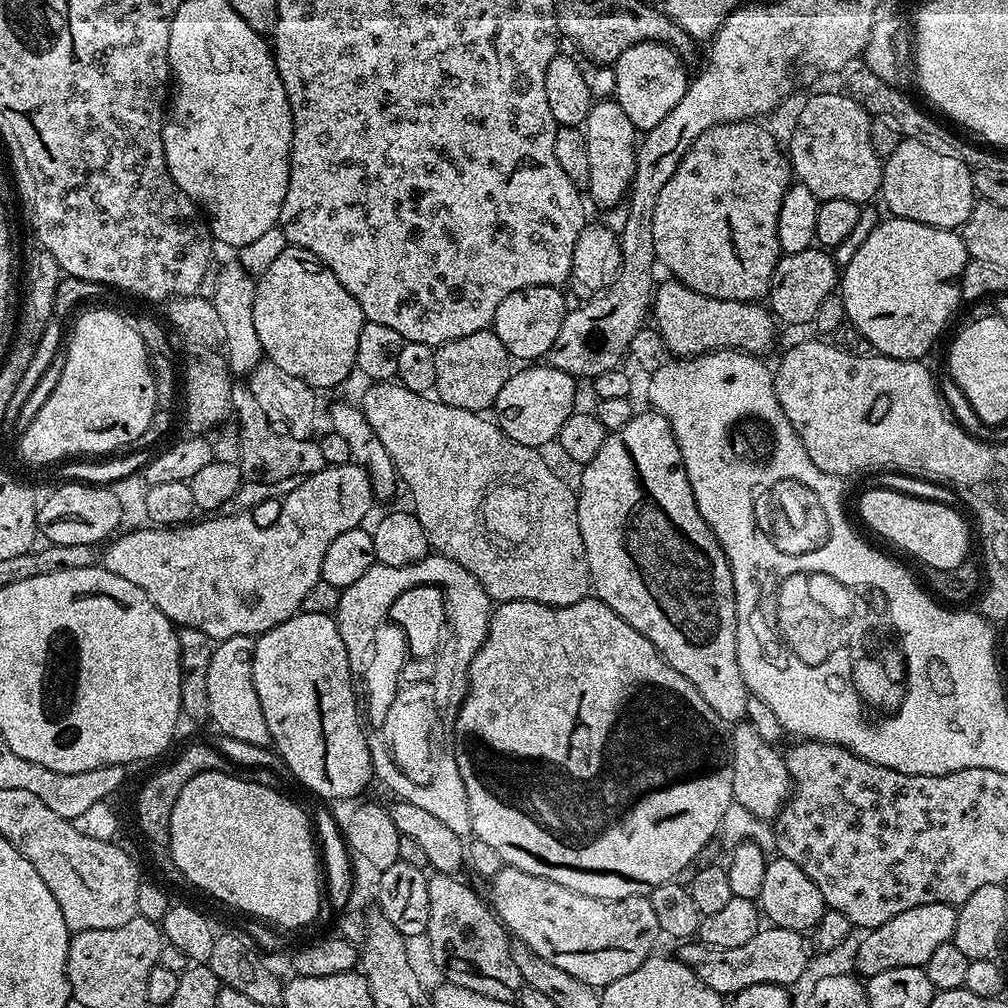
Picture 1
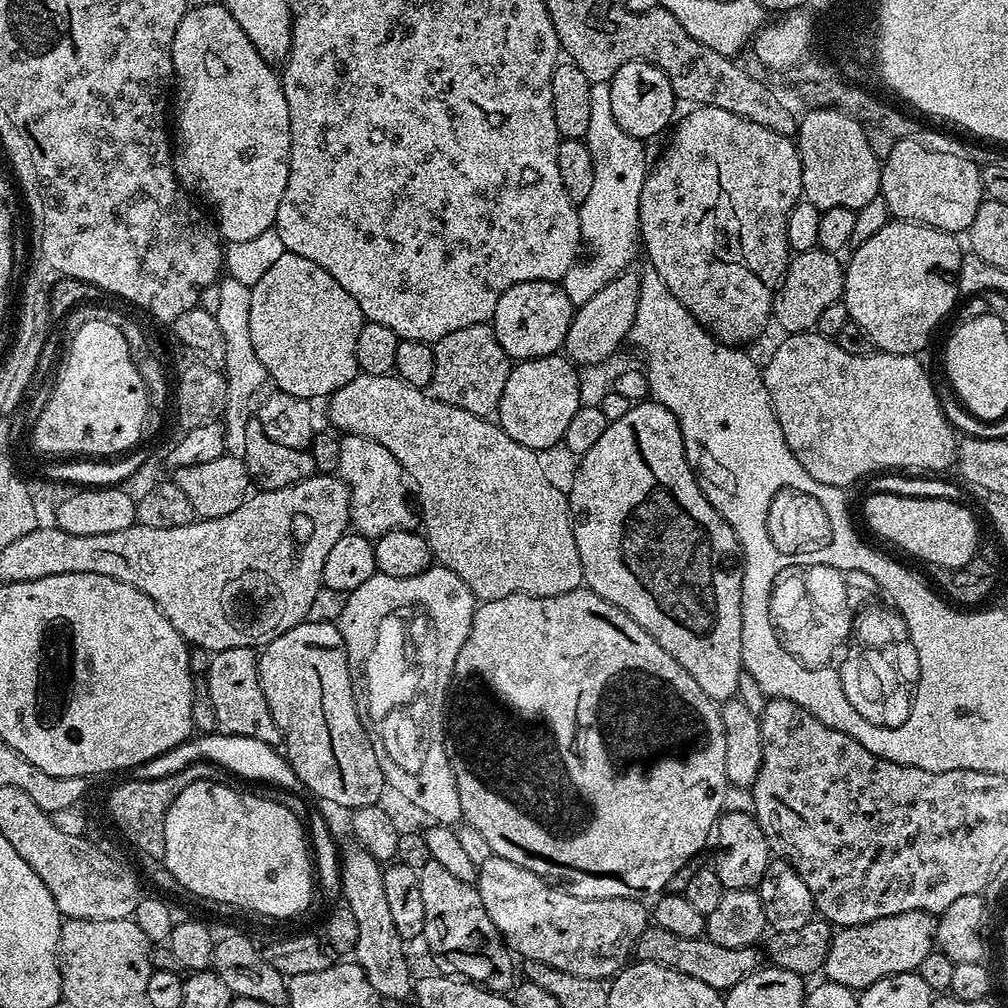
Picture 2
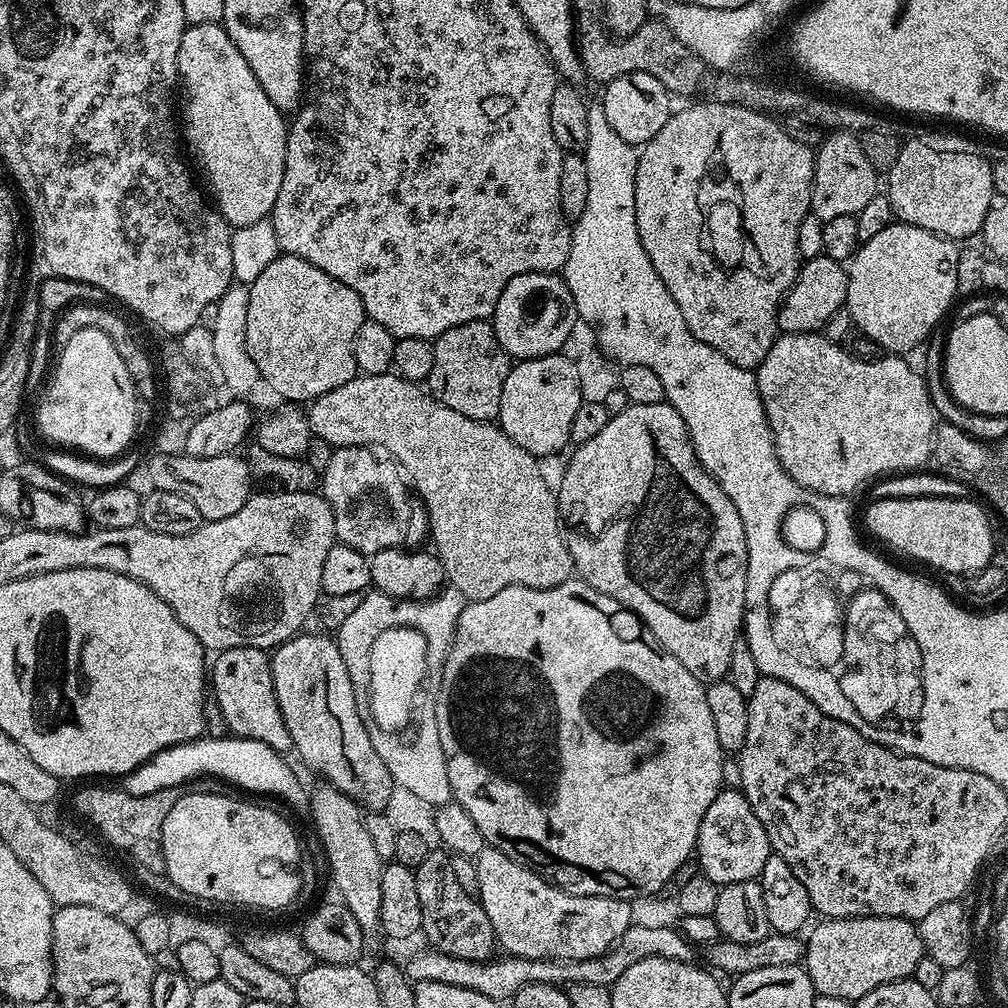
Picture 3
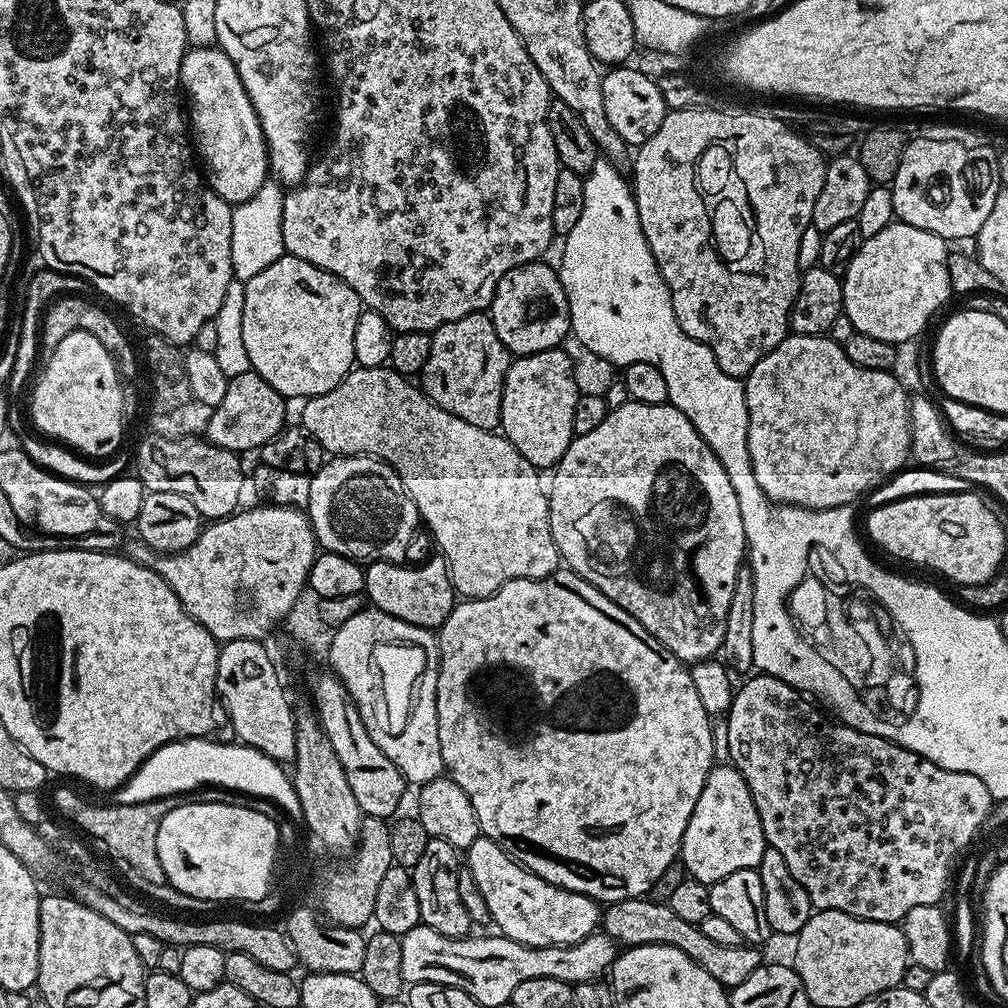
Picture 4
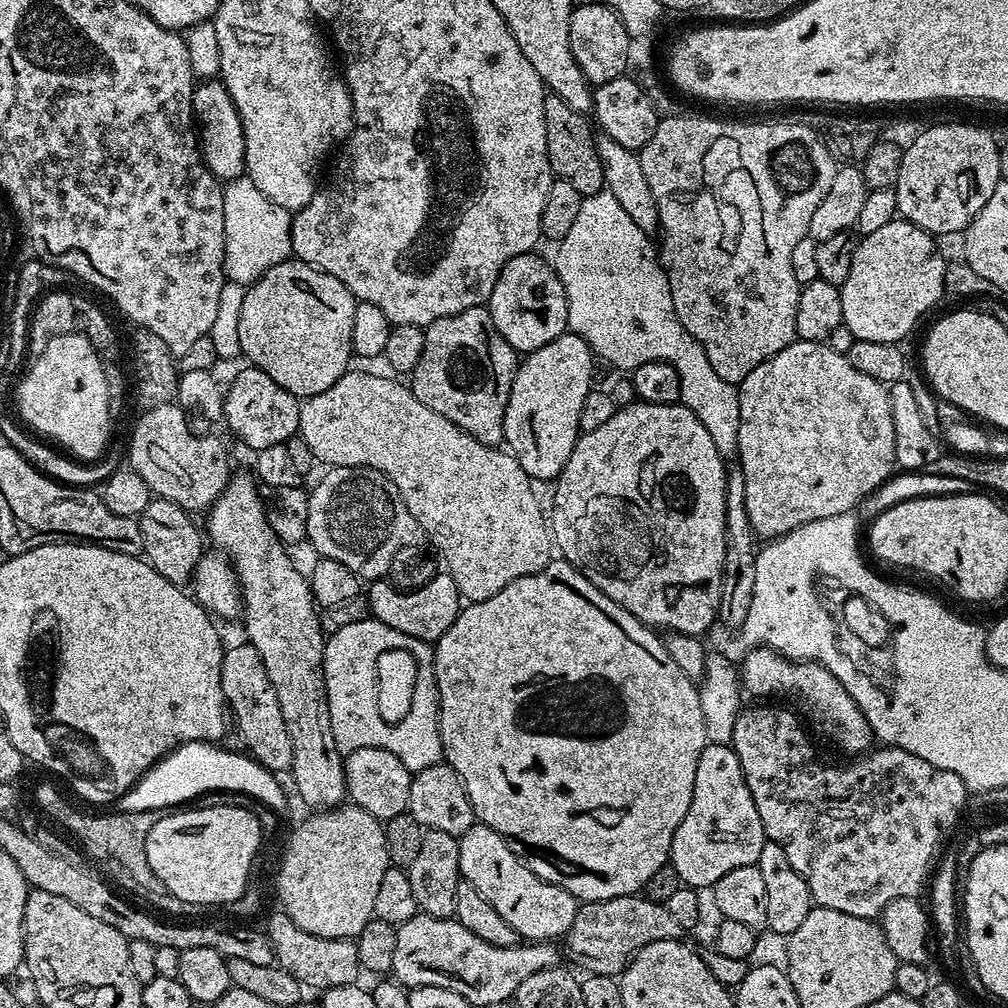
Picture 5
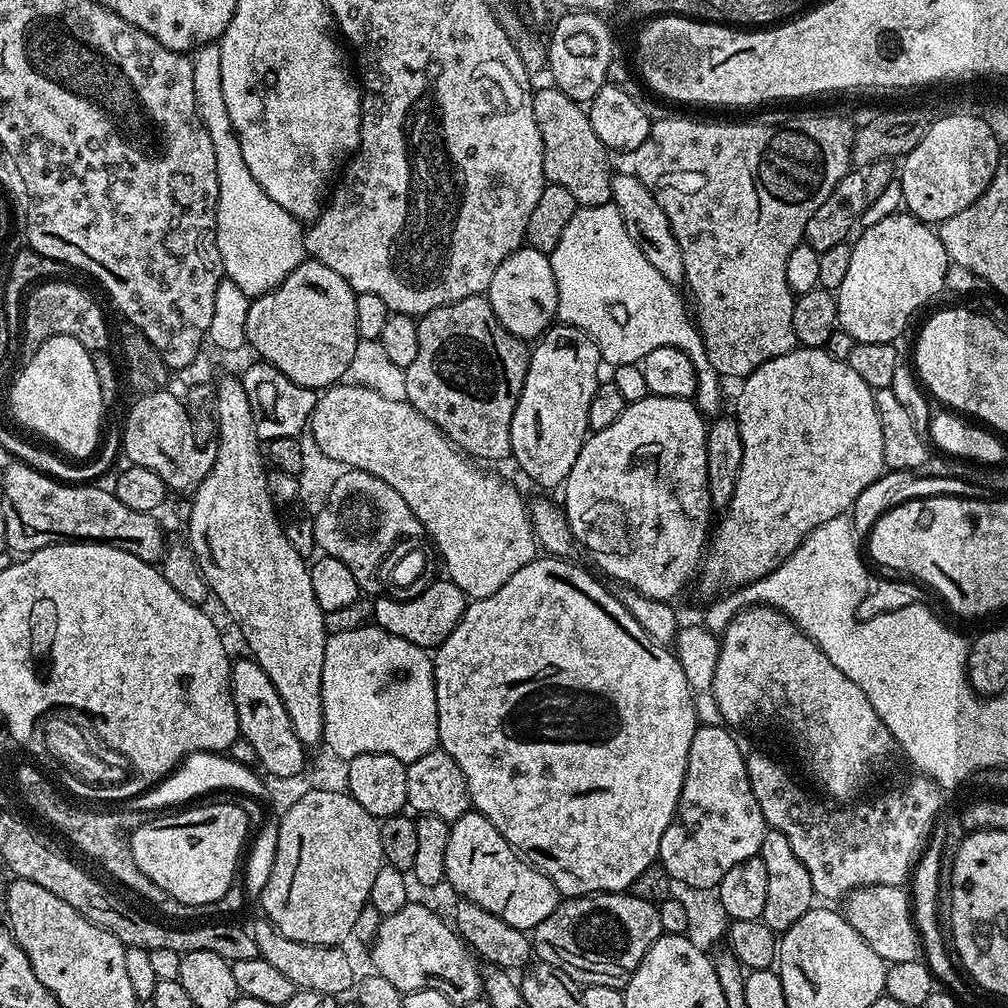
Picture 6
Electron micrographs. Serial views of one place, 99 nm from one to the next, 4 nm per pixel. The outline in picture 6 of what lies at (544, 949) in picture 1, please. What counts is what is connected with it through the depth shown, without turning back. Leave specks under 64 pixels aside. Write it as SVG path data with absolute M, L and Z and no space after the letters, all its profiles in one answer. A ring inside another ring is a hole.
M475 810L451 821L444 879L447 887L457 892L457 897L490 910L490 914L498 914L502 922L510 922L510 926L527 933L546 922L562 899L551 878L533 868L521 853L510 847L502 834L498 834L498 830L494 830L492 823Z

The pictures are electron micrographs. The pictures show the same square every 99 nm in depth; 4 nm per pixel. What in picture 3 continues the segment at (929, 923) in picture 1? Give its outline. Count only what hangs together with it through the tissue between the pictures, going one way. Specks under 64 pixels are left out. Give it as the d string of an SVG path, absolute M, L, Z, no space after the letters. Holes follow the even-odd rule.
M859 916L841 920L824 918L819 922L821 924L806 936L802 967L808 971L814 990L821 996L842 998L849 1002L858 1001L870 994L870 990L878 990L878 986L886 986L895 980L909 979L914 966L918 966L920 959L926 955L920 929L910 920L885 916Z

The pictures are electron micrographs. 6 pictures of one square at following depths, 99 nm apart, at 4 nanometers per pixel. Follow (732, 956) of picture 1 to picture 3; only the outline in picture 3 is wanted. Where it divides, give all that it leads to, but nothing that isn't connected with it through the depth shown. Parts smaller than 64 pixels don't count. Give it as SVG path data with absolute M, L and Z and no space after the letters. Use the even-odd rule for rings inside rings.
M634 922L616 939L611 948L594 958L581 960L523 960L520 956L507 954L501 955L501 960L463 960L435 950L427 951L409 958L408 966L406 965L409 981L450 982L450 986L466 986L466 990L478 990L478 994L486 994L486 998L508 1002L523 984L530 982L561 986L587 982L593 986L611 989L612 985L618 982L618 978L622 978L622 974L626 974L626 970L630 970L634 962L642 962L642 958L670 958L674 962L689 962L693 959L694 948L675 927Z

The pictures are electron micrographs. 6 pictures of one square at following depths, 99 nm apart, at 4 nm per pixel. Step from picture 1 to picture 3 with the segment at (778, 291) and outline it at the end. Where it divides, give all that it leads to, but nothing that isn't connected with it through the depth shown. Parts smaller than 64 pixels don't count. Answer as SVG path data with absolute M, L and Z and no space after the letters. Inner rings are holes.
M826 255L804 260L800 272L784 295L776 312L776 327L784 334L819 333L830 322L830 317L848 302L848 269L841 261Z

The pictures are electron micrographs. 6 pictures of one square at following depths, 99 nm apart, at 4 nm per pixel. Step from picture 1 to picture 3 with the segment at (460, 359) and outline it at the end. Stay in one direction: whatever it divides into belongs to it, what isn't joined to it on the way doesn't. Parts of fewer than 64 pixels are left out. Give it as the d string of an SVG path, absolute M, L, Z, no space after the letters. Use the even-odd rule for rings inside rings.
M488 320L466 322L446 330L434 341L434 366L426 381L430 395L466 418L492 422L499 417L502 386L510 367L508 351L498 342Z

